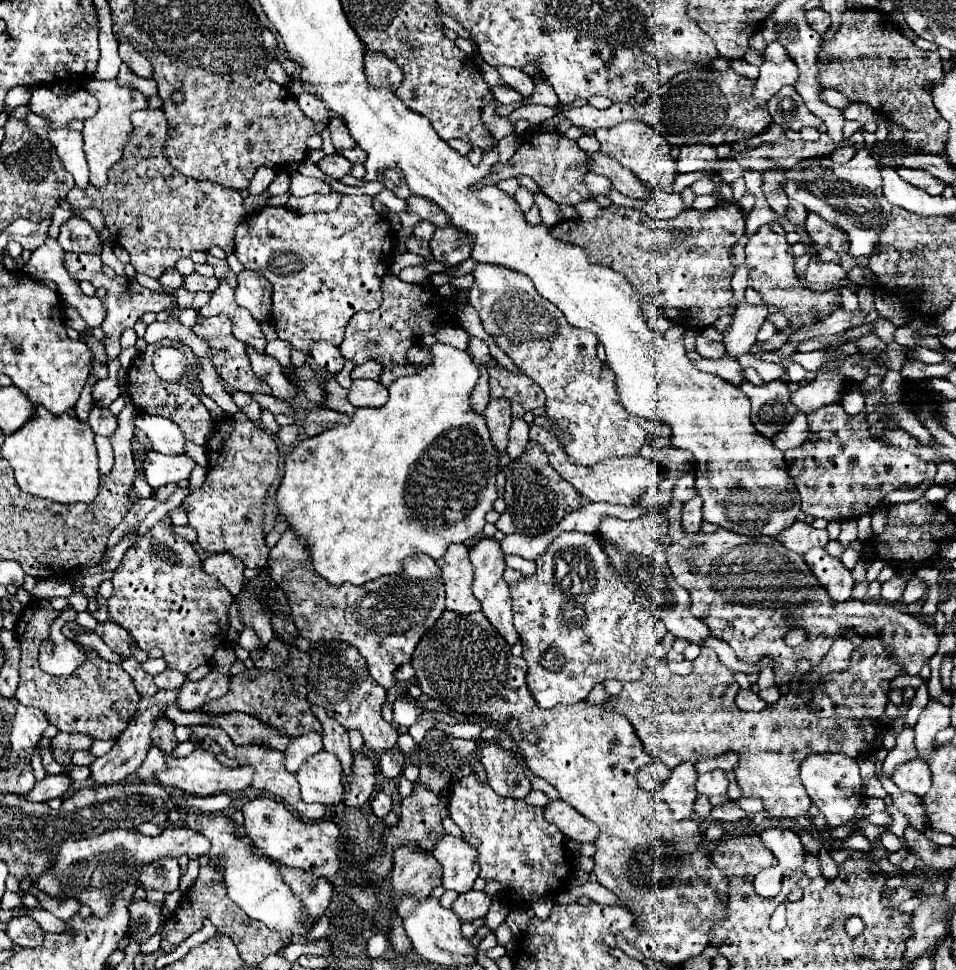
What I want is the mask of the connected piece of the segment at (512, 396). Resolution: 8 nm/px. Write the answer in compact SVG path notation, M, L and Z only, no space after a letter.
M499 362L487 366L489 372L489 396L507 398L511 402L511 416L523 418L525 412L545 406L545 394L537 382L523 372L509 372Z

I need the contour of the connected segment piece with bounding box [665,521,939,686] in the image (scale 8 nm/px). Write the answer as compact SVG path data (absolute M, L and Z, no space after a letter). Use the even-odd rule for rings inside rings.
M679 521L670 523L669 533L671 546L665 552L667 566L671 568L677 584L689 590L691 600L693 600L691 614L709 626L711 636L715 636L717 640L725 640L733 648L733 652L737 654L739 660L743 660L747 664L759 664L761 658L765 658L769 654L769 664L775 668L775 684L777 686L781 686L783 682L795 680L795 666L799 660L809 660L811 666L817 666L821 662L821 658L827 654L827 650L831 648L831 642L837 640L839 634L847 628L857 630L859 636L871 636L871 638L879 636L885 642L885 646L891 648L893 660L897 664L905 666L909 676L919 676L923 664L927 664L939 652L939 636L937 636L935 628L921 624L915 616L901 612L893 604L887 604L887 606L863 604L859 600L847 600L841 604L831 602L827 598L827 592L819 586L817 578L807 568L803 556L773 542L773 538L769 538L769 536L747 538L743 534L735 534L729 530L717 530L713 534L705 534L705 532L691 534L681 528ZM683 550L689 550L689 554L685 556ZM785 616L793 618L793 622L787 622ZM783 622L793 628L801 626L803 630L809 632L809 638L805 640L803 646L795 646L795 648L783 646L783 634L789 630L789 628L783 628Z

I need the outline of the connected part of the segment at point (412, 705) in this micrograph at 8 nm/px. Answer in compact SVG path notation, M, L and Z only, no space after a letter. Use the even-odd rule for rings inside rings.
M397 700L393 706L393 720L403 726L413 726L421 714L425 714L427 708L421 702L405 702Z

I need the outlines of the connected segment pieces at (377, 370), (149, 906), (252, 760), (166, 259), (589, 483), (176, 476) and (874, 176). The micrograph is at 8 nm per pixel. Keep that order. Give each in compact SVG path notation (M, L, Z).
M365 362L365 364L359 364L353 368L351 372L351 378L357 380L357 378L369 378L369 380L377 380L379 382L379 374L381 374L383 366L379 362Z
M143 898L143 900L135 900L129 906L129 912L131 912L129 932L135 936L137 942L147 942L159 928L161 908Z
M229 742L229 746L225 748L225 754L233 760L237 760L241 766L251 766L255 770L255 778L251 780L251 788L257 788L261 792L273 794L273 798L281 800L287 804L287 808L295 814L299 814L303 820L321 820L325 814L325 806L323 804L307 804L301 800L299 794L299 784L295 780L295 774L289 774L285 770L285 754L281 750L273 750L273 748L263 748L263 746L233 746L233 742Z
M139 110L131 116L131 124L133 136L123 150L123 158L109 170L107 186L95 188L89 184L85 190L73 188L71 192L67 192L67 202L75 208L97 208L105 216L105 224L109 226L109 234L115 244L123 246L129 252L131 266L155 280L163 274L163 270L173 268L179 258L187 258L191 252L207 252L211 246L219 246L229 256L233 252L235 226L245 218L241 194L233 190L233 202L225 202L227 190L223 186L209 184L209 188L201 188L201 182L185 178L183 174L175 172L173 166L169 166L163 154L163 146L167 140L167 120L163 110Z
M531 426L529 440L539 442L545 448L547 458L549 458L551 466L557 470L557 474L563 480L571 482L579 490L579 494L585 496L589 502L609 502L609 504L633 506L633 504L639 502L641 494L647 488L657 488L661 484L661 480L663 480L661 466L655 460L645 460L639 454L627 456L627 458L607 458L607 462L597 462L593 466L575 466L575 464L569 462L567 454L563 452L563 446L553 436L553 432L547 432L541 426Z
M147 452L145 456L145 480L151 488L161 488L169 482L187 480L195 462L187 456L165 456L157 452Z
M859 150L849 162L833 162L833 172L823 168L795 168L803 176L803 206L809 212L819 214L827 222L843 228L849 236L849 254L851 256L871 256L875 250L875 236L879 236L885 226L891 204L885 200L881 190L881 172L877 158L871 156L871 150Z

